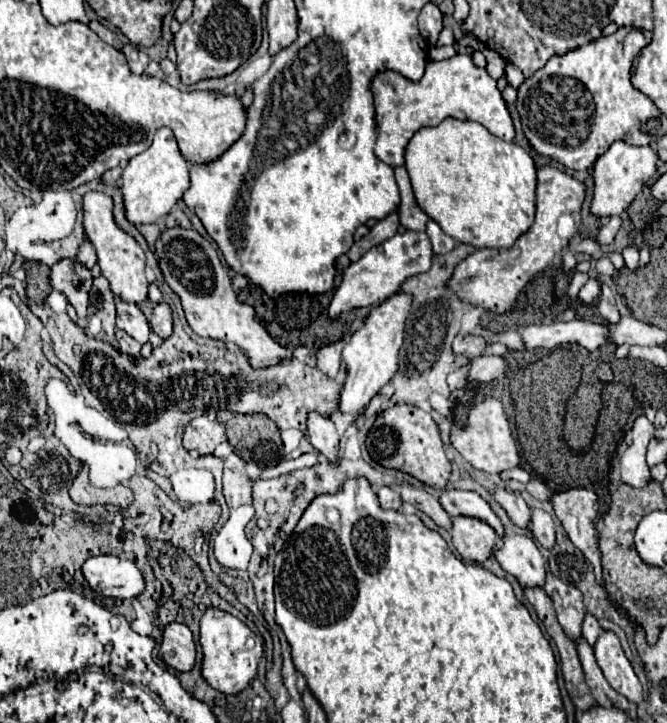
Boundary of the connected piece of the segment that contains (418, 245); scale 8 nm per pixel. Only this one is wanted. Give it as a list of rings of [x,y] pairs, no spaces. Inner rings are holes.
[[[407,230],[405,234],[395,234],[391,240],[385,240],[383,244],[371,248],[361,260],[353,262],[343,272],[343,282],[331,300],[329,316],[337,318],[341,312],[349,312],[353,308],[381,304],[389,296],[397,294],[407,278],[427,272],[431,268],[431,260],[433,260],[433,248],[425,232]]]

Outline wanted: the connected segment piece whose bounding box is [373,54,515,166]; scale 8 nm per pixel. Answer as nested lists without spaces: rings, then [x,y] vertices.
[[[467,54],[427,64],[425,76],[419,82],[411,82],[397,72],[383,72],[373,80],[373,94],[379,124],[375,154],[389,166],[405,164],[405,148],[419,128],[439,126],[445,118],[479,122],[505,142],[515,142],[515,124],[497,88],[497,80],[493,80],[485,68],[477,68]]]

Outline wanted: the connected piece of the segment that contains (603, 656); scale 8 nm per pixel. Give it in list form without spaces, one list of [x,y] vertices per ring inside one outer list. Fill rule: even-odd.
[[[603,630],[593,650],[595,650],[597,664],[603,670],[603,676],[609,682],[609,686],[619,694],[623,694],[627,700],[639,704],[643,700],[643,688],[633,672],[631,662],[627,660],[621,648],[617,634],[611,630]]]

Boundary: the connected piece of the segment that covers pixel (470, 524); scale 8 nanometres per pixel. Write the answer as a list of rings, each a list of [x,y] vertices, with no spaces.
[[[453,516],[451,522],[451,542],[465,560],[483,562],[493,554],[497,532],[487,522],[471,516]]]

